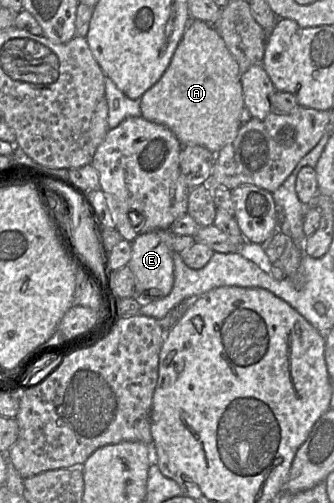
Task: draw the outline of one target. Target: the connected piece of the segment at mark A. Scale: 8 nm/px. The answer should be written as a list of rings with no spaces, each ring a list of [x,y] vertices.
[[[191,20],[161,78],[147,91],[140,101],[141,116],[167,127],[182,146],[199,145],[216,154],[232,142],[242,125],[240,114],[244,105],[239,67],[216,30],[201,20]]]

